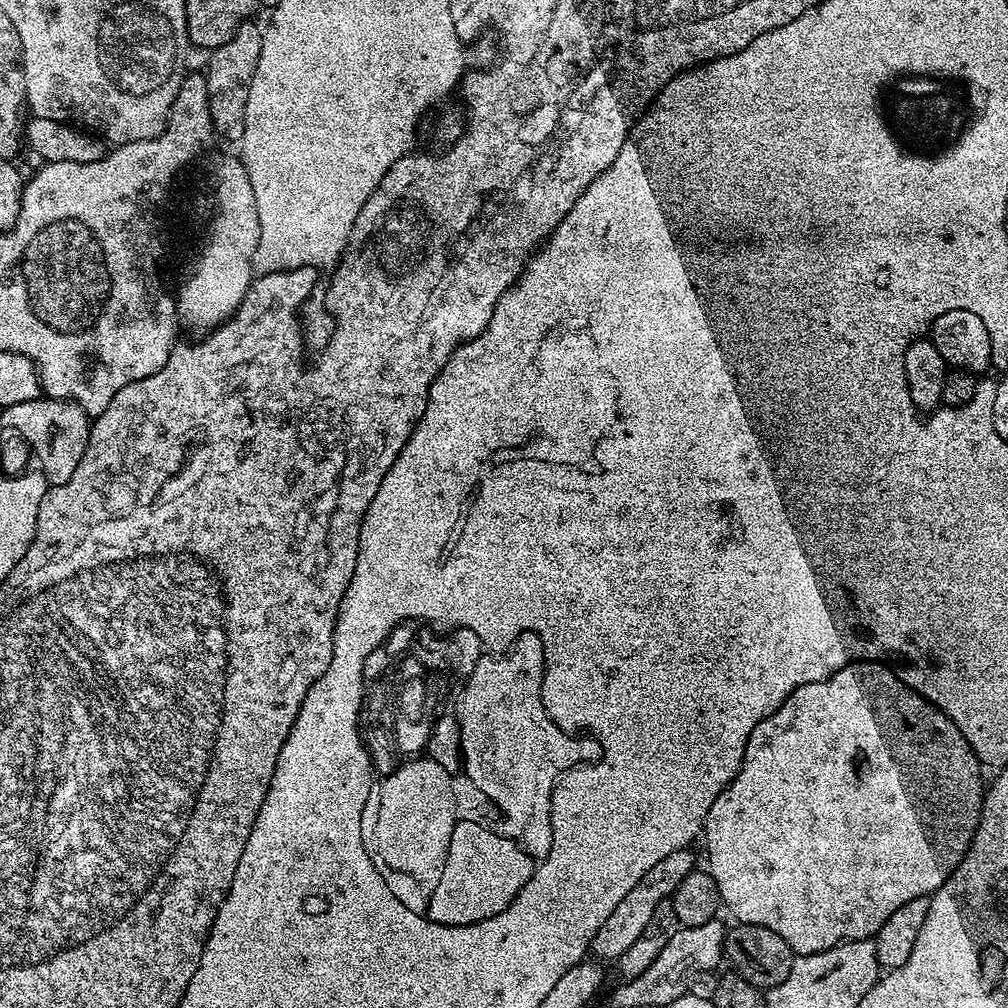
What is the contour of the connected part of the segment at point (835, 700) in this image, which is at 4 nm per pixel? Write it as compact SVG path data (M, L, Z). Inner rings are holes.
M857 662L848 664L845 668L839 668L830 678L803 684L802 687L794 690L785 698L783 706L774 715L767 716L762 722L758 722L758 726L754 726L744 751L744 761L740 763L740 771L725 786L722 794L718 794L718 798L714 798L714 806L710 806L708 817L704 820L702 840L704 836L704 844L708 847L706 868L716 880L723 907L732 911L733 921L742 924L753 924L754 926L766 926L766 930L774 930L774 934L782 934L782 938L786 938L786 942L792 947L792 951L796 956L809 956L815 952L833 948L835 944L843 944L845 940L867 940L875 937L876 931L882 926L882 922L886 922L886 918L890 918L890 914L894 914L894 910L898 910L898 906L902 906L914 898L931 897L932 893L937 892L944 885L948 875L960 865L961 858L964 857L965 852L972 845L972 839L980 821L980 811L984 805L986 784L985 781L980 781L980 771L982 771L980 759L976 757L974 750L966 742L966 738L962 738L958 726L954 726L954 722L950 722L950 718L944 712L939 712L928 700L922 699L917 692L907 688L897 678L896 673L883 663Z

